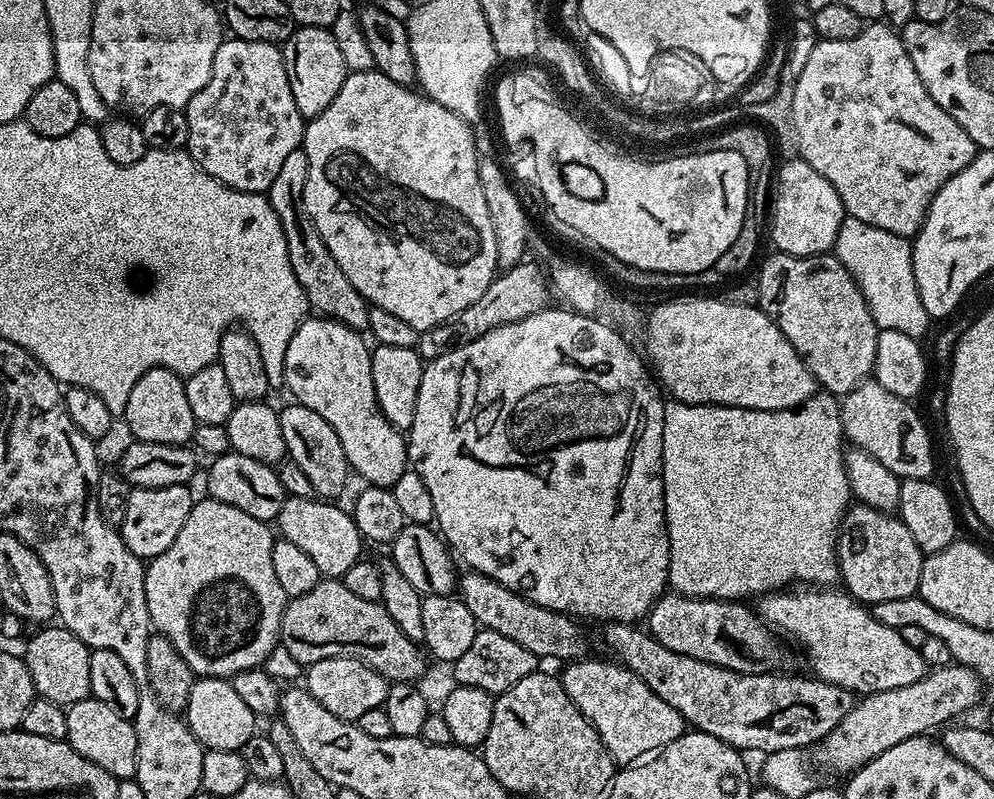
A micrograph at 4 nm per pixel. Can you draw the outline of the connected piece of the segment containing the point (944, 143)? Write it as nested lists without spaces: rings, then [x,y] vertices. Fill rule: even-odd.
[[[884,22],[869,23],[856,37],[847,38],[845,41],[817,39],[814,51],[810,53],[810,59],[806,61],[802,74],[798,74],[798,82],[794,86],[792,127],[794,137],[796,136],[796,144],[800,147],[799,159],[814,166],[814,170],[818,170],[818,174],[822,174],[822,178],[826,178],[826,182],[830,182],[830,186],[838,190],[838,198],[842,198],[842,206],[847,215],[862,218],[862,222],[870,222],[870,226],[878,226],[878,230],[890,230],[890,234],[909,238],[915,237],[917,230],[922,226],[928,213],[928,207],[936,196],[936,191],[951,176],[958,174],[958,170],[965,168],[976,157],[978,151],[977,145],[971,140],[970,135],[966,134],[966,130],[950,114],[942,110],[938,103],[934,102],[934,98],[927,93],[925,86],[916,78],[914,63],[911,62],[906,46],[900,40],[899,31]],[[896,74],[907,74],[909,77],[904,82],[892,82]]]

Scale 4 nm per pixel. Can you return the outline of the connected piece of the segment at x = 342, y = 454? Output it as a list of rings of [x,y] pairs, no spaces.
[[[288,402],[285,408],[279,409],[282,422],[282,438],[286,438],[287,459],[293,460],[300,467],[300,472],[312,483],[311,491],[317,497],[329,502],[335,501],[336,496],[344,492],[344,483],[350,477],[346,450],[342,450],[342,442],[338,434],[334,434],[334,426],[322,418],[322,414],[314,414],[306,406],[295,402]]]

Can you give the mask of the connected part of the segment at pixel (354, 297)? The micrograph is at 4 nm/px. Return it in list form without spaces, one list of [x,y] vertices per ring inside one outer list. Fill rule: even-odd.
[[[303,147],[294,150],[286,158],[286,166],[278,178],[268,187],[267,197],[272,203],[274,214],[278,214],[278,222],[282,222],[282,230],[286,234],[286,250],[290,254],[290,266],[294,270],[294,278],[304,287],[304,293],[308,299],[309,309],[323,314],[325,317],[342,322],[346,326],[357,330],[368,327],[369,303],[364,299],[364,293],[359,292],[350,284],[349,278],[342,274],[342,269],[330,250],[326,248],[326,242],[319,236],[314,222],[306,212],[303,201],[303,191],[308,178],[308,159]]]

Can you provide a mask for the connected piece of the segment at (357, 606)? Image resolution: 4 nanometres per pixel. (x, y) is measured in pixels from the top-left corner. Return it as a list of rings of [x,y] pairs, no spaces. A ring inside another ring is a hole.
[[[324,588],[316,592],[310,590],[301,596],[291,597],[285,603],[282,614],[282,626],[280,627],[279,643],[282,648],[288,651],[288,656],[292,660],[297,660],[301,666],[307,666],[314,662],[322,662],[322,658],[354,658],[361,660],[366,666],[378,670],[384,679],[389,682],[412,682],[419,681],[426,669],[426,652],[417,641],[406,638],[402,630],[398,630],[398,625],[394,623],[394,618],[379,602],[366,602],[366,598],[357,600],[345,598],[343,595],[332,597]]]

